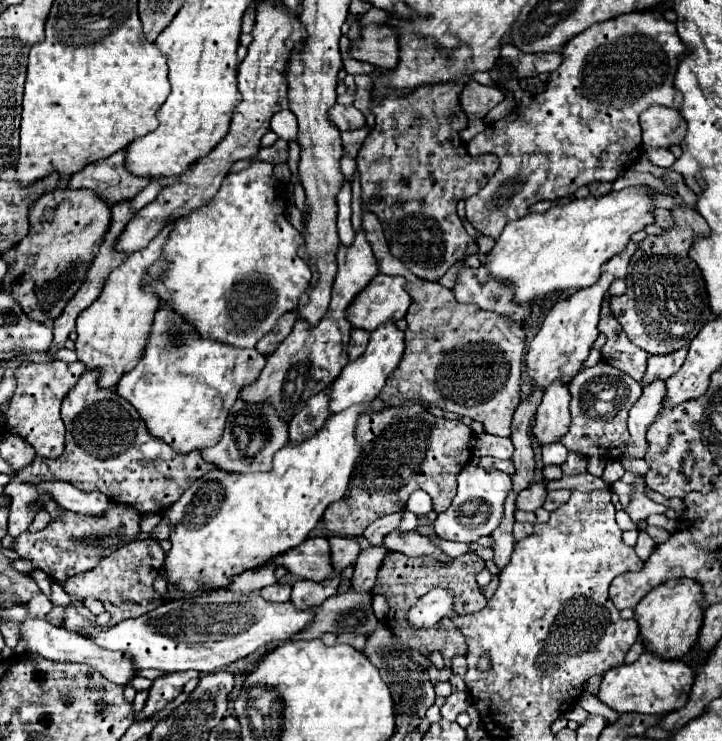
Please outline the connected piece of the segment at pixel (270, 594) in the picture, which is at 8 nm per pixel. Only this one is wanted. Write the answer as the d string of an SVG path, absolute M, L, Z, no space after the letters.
M277 582L273 586L267 586L261 590L261 596L269 602L283 602L283 600L289 600L291 596L291 586L285 584L285 582Z

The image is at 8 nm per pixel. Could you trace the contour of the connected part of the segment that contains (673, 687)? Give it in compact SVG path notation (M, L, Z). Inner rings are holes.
M643 652L633 664L613 666L603 674L597 698L615 712L667 714L685 704L695 676L683 660L661 660L653 652Z

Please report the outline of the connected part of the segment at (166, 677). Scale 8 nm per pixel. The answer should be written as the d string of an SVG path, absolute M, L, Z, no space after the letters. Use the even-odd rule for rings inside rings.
M169 672L159 676L157 680L153 680L153 686L149 690L149 698L145 702L145 708L141 710L137 720L145 720L149 716L153 716L155 712L159 712L163 706L167 706L173 698L177 698L185 686L185 682L189 682L191 678L199 678L199 672Z

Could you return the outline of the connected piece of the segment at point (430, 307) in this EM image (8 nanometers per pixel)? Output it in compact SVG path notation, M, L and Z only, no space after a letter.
M365 206L363 228L379 260L379 270L391 276L405 276L413 298L405 316L405 352L401 364L389 374L381 396L385 396L391 406L399 406L405 400L421 400L425 408L439 406L441 410L479 420L489 434L511 436L511 416L521 402L523 326L501 314L485 312L477 308L477 304L461 304L449 288L413 276L403 262L389 252L379 218Z

